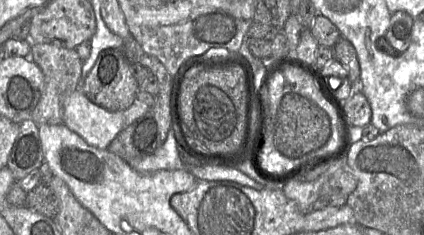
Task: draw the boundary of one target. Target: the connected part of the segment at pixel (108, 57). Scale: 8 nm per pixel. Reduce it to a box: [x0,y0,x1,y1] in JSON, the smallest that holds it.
[82,49,139,111]

